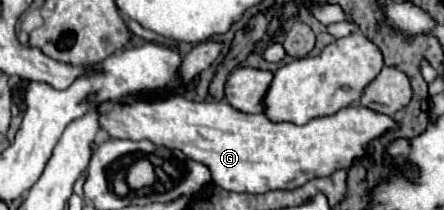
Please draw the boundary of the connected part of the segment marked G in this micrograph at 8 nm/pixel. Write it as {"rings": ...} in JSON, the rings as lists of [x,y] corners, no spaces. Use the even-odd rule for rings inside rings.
{"rings":[[[157,95],[157,99],[139,99],[131,105],[121,105],[115,101],[101,103],[101,129],[109,131],[115,139],[131,139],[131,141],[151,141],[157,147],[179,149],[185,157],[199,161],[209,167],[215,185],[235,191],[235,193],[267,193],[273,189],[295,189],[305,185],[315,177],[329,177],[337,169],[351,167],[355,157],[365,155],[365,147],[383,135],[387,129],[397,129],[397,123],[389,115],[379,115],[359,103],[353,103],[333,115],[311,119],[305,125],[295,123],[273,123],[263,113],[249,115],[233,109],[227,101],[209,101],[197,103],[187,101],[181,95]]]}

